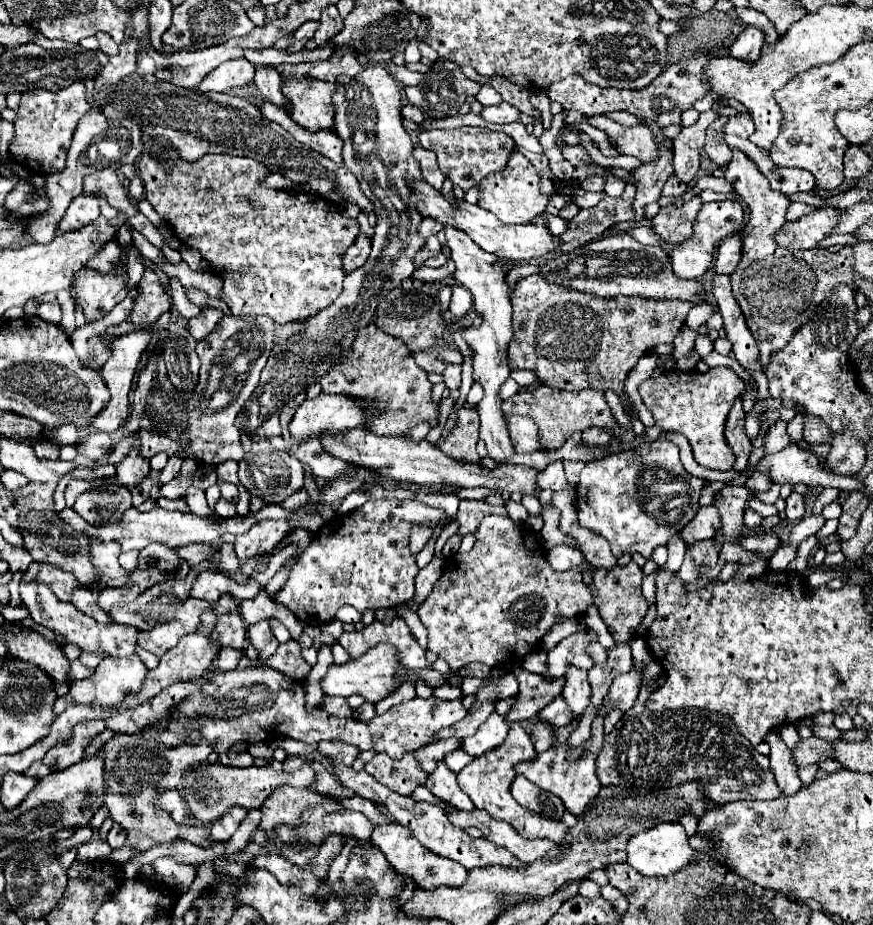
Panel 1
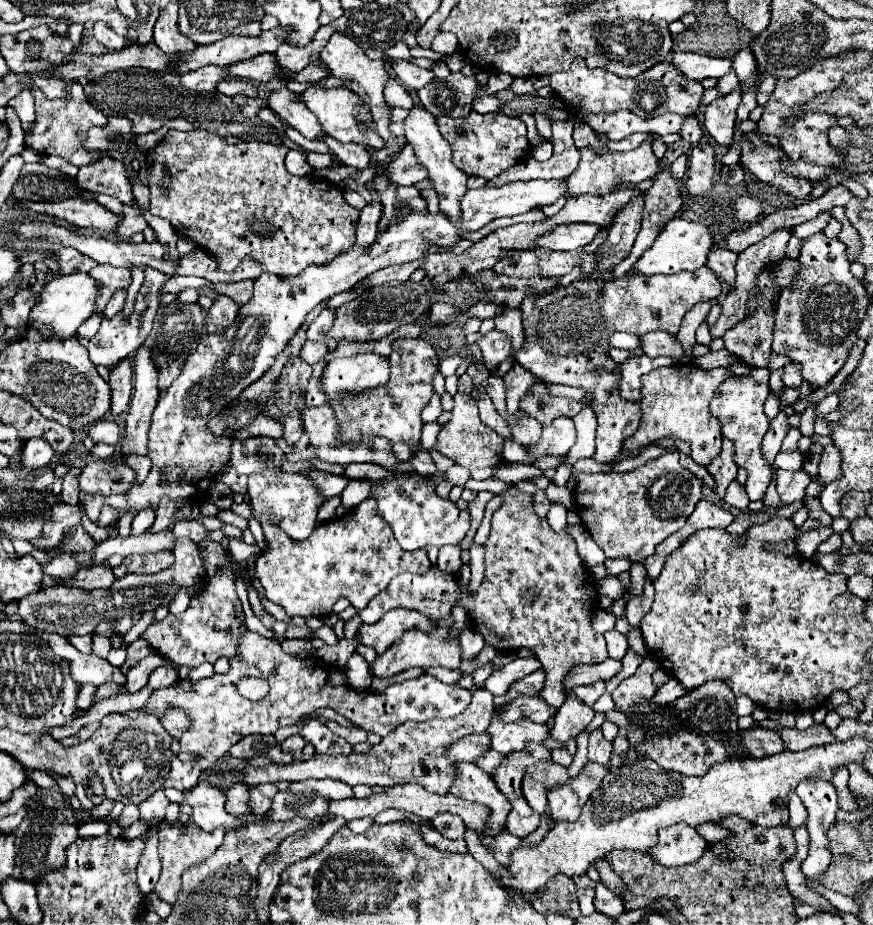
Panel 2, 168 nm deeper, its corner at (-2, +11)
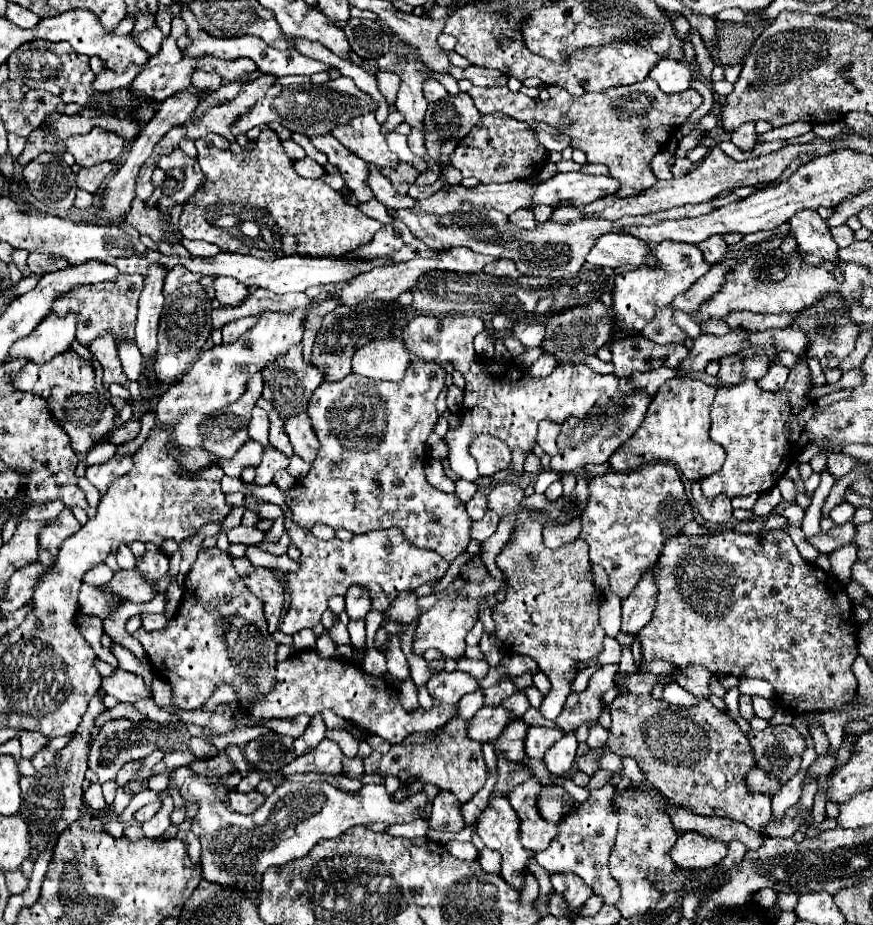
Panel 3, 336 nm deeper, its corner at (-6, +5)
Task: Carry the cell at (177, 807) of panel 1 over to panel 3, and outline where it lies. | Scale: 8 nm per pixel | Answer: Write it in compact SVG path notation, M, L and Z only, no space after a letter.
M193 776L185 782L181 794L187 800L199 802L199 814L193 820L193 834L201 842L201 866L203 866L203 878L213 880L213 882L223 882L221 886L237 886L245 890L253 890L255 882L253 878L257 874L263 874L271 866L283 866L291 860L303 858L319 840L325 838L337 838L345 830L359 826L359 824L369 824L369 822L383 822L383 824L395 824L395 822L407 822L419 816L419 810L425 806L425 794L415 794L403 804L393 804L391 794L385 792L381 784L365 784L355 792L343 790L339 786L333 786L329 782L311 782L311 784L301 784L301 782L283 782L275 788L271 796L267 796L265 804L257 808L253 814L239 814L231 812L227 804L227 778L217 776L217 778L207 778L207 776Z

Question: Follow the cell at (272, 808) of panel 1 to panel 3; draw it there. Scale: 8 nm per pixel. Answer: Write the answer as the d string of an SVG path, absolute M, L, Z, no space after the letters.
M233 790L233 792L229 794L229 806L231 806L231 810L241 812L241 814L251 814L251 812L255 812L263 802L265 802L265 796L259 794L257 790L247 792L247 794L239 794L239 792Z

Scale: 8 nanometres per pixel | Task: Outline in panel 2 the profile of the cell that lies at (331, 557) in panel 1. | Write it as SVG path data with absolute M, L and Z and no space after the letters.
M367 498L365 502L361 502L357 508L349 510L345 518L337 518L329 524L321 524L313 530L313 534L305 540L291 540L285 532L281 532L281 528L275 528L273 524L269 524L269 516L261 516L261 528L267 540L275 540L271 542L271 550L265 552L257 564L255 564L255 576L261 582L261 586L265 588L265 596L273 602L279 604L287 616L303 616L303 618L311 618L311 616L327 616L333 608L333 604L337 602L337 598L347 598L351 600L351 604L357 610L363 610L369 600L373 596L377 596L379 592L383 592L383 588L387 588L387 584L391 582L391 578L401 572L407 570L411 574L423 574L431 568L429 558L427 558L427 550L413 550L407 552L403 550L397 540L393 538L391 528L385 524L383 518L379 518L377 514L377 502L375 498Z

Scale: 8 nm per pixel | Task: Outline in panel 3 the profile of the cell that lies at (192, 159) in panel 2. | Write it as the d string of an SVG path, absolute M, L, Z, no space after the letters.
M271 128L259 134L255 150L243 154L233 154L229 142L219 134L207 134L195 140L195 146L197 162L201 164L205 178L195 194L183 204L183 212L179 216L181 234L189 240L205 240L217 244L223 252L247 254L261 260L275 260L281 254L299 252L305 252L305 256L329 258L347 254L347 250L351 252L355 250L355 246L369 242L383 226L381 222L361 214L355 206L347 204L343 194L327 186L323 180L305 180L297 176L297 172L293 170L293 162L285 154L277 132Z

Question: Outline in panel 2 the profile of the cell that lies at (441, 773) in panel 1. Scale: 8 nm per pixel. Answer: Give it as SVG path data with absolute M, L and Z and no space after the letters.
M461 762L457 764L457 778L455 784L451 786L451 794L467 800L467 802L477 802L481 806L489 808L487 816L487 826L481 832L483 836L499 836L505 828L505 818L507 812L511 810L509 800L495 788L495 782L487 772L483 772L477 764Z

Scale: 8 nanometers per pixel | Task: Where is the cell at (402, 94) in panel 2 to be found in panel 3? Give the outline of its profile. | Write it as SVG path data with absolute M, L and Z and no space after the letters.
M379 72L375 78L377 78L377 86L379 86L381 94L387 98L389 106L393 106L399 84L401 84L401 78L395 72Z

